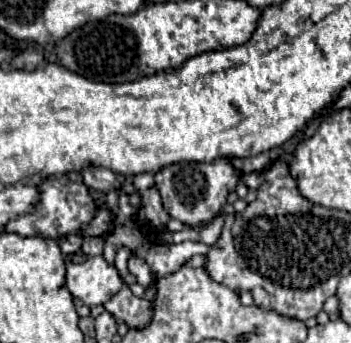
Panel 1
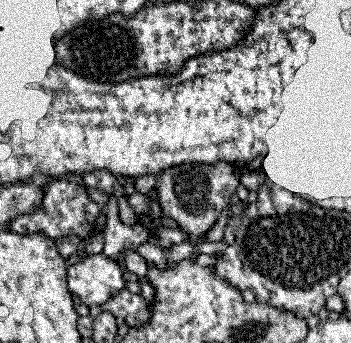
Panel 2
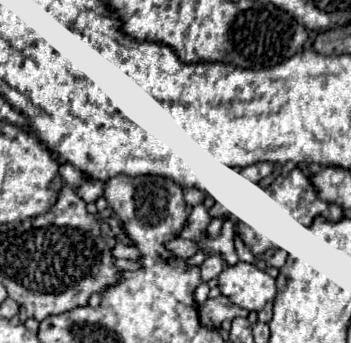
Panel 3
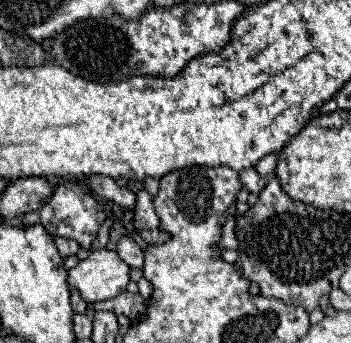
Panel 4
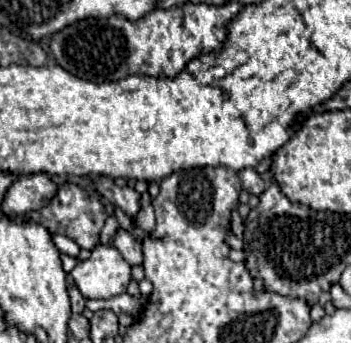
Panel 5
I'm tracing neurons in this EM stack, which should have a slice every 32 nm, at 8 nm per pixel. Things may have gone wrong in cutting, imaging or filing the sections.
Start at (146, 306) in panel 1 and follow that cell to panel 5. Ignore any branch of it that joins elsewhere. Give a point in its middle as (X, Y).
(124, 303)

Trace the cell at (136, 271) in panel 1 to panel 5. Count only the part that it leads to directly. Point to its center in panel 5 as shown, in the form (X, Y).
(125, 242)

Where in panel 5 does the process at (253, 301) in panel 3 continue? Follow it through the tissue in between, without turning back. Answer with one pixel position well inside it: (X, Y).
(106, 274)

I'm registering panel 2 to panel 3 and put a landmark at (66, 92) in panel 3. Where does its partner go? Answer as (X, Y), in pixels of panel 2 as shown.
(277, 82)

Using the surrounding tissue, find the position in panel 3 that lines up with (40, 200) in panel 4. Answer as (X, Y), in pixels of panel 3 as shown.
(318, 189)

